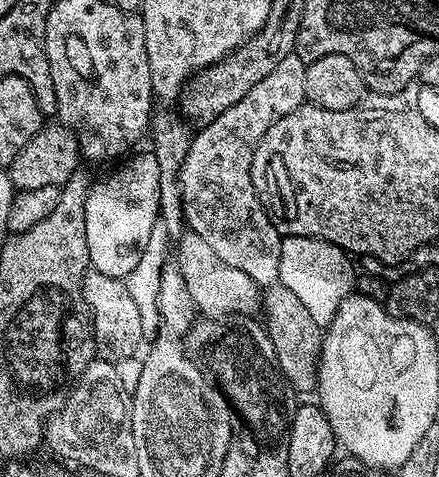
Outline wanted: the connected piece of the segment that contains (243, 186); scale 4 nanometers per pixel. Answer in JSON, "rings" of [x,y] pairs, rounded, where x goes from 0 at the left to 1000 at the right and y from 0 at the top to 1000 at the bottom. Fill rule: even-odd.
{"rings":[[[681,117],[647,122],[647,130],[638,130],[638,138],[629,138],[629,147],[601,164],[601,172],[583,172],[583,180],[574,180],[574,189],[565,189],[565,197],[556,197],[538,222],[519,222],[501,247],[458,262],[440,279],[428,331],[419,331],[419,348],[410,348],[405,358],[421,476],[456,491],[456,499],[465,499],[465,507],[474,507],[474,516],[492,524],[494,537],[519,549],[519,558],[538,558],[538,566],[565,574],[565,583],[574,583],[574,591],[590,600],[613,600],[633,587],[645,493],[629,482],[574,390],[574,331],[583,323],[583,306],[592,306],[592,289],[610,281],[610,264],[638,256],[647,239],[665,239],[665,231],[699,216],[692,189],[697,136],[699,128]]]}

